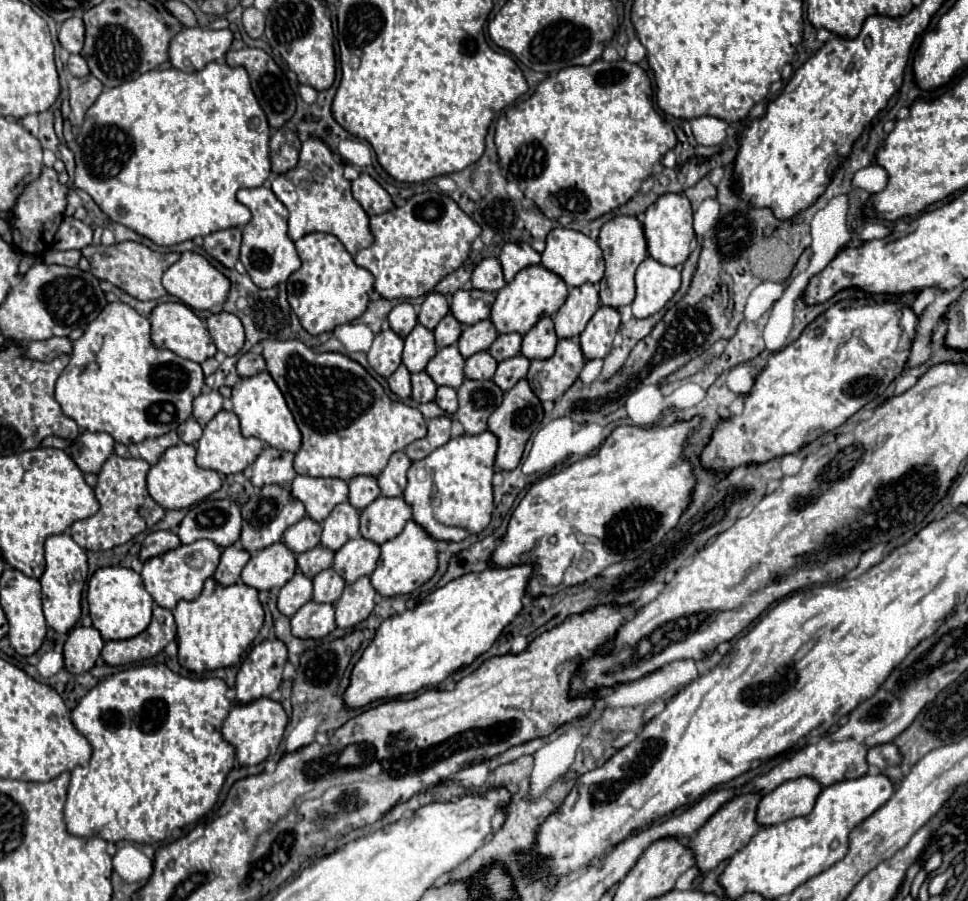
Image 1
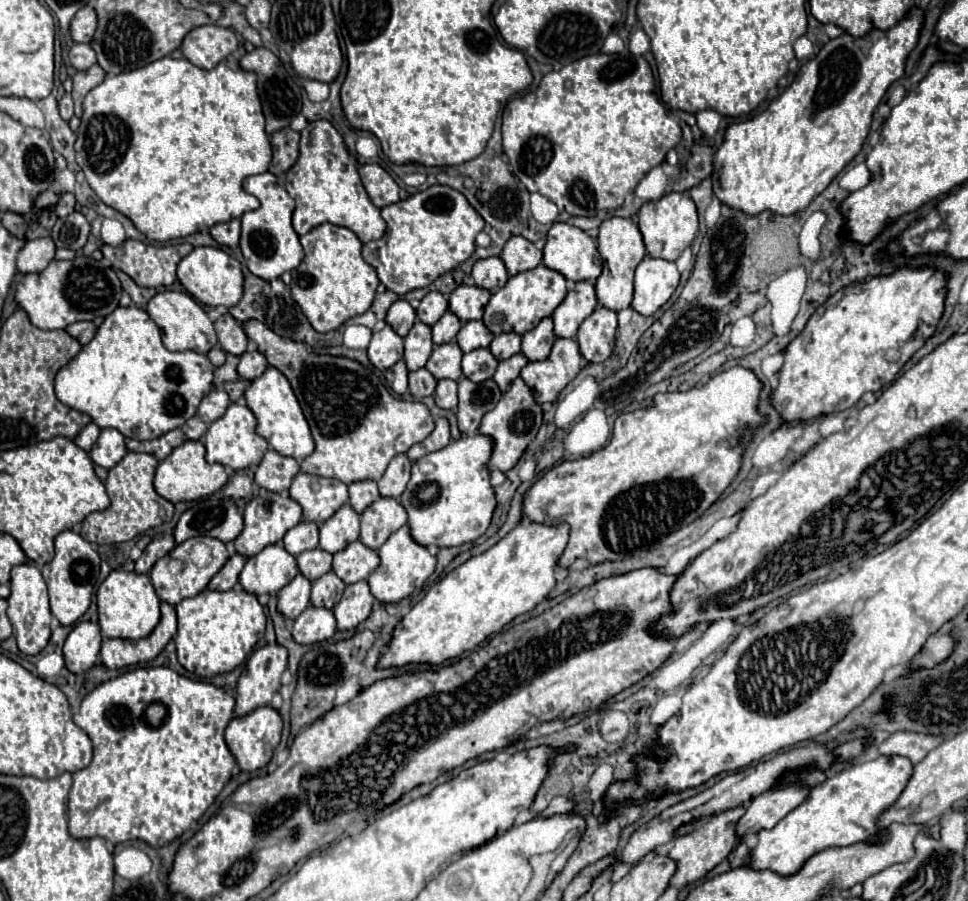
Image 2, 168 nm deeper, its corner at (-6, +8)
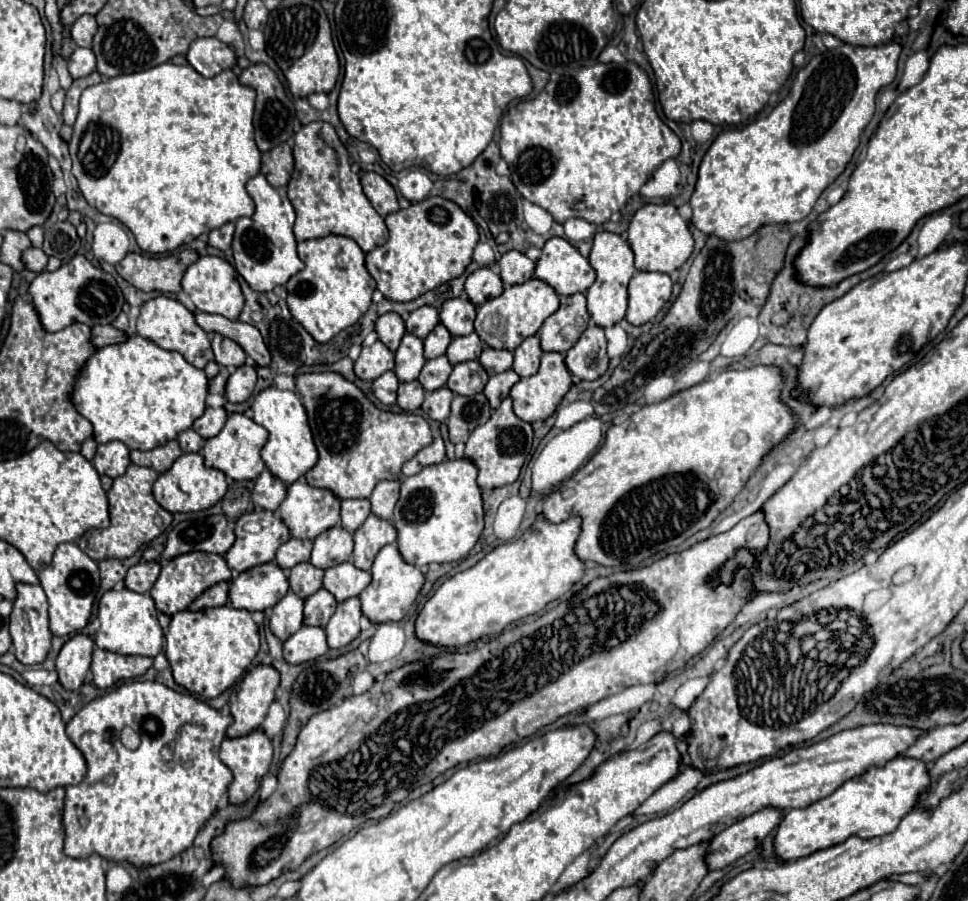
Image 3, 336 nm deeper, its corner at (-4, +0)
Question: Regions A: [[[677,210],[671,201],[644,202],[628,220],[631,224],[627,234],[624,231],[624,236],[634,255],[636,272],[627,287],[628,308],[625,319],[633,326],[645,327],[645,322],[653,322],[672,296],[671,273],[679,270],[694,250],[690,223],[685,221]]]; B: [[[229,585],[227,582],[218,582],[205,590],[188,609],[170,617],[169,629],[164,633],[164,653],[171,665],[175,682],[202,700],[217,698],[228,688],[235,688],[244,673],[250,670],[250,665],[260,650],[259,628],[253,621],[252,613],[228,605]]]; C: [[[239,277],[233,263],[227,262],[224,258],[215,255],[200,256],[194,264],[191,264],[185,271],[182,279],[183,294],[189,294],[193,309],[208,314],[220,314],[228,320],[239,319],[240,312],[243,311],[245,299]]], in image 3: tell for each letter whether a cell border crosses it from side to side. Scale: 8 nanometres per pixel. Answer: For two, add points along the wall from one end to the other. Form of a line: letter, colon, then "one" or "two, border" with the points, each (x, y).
A: two, border (636, 271), (660, 271), (669, 275)
B: two, border (227, 605), (206, 607), (198, 610), (188, 609)
C: one

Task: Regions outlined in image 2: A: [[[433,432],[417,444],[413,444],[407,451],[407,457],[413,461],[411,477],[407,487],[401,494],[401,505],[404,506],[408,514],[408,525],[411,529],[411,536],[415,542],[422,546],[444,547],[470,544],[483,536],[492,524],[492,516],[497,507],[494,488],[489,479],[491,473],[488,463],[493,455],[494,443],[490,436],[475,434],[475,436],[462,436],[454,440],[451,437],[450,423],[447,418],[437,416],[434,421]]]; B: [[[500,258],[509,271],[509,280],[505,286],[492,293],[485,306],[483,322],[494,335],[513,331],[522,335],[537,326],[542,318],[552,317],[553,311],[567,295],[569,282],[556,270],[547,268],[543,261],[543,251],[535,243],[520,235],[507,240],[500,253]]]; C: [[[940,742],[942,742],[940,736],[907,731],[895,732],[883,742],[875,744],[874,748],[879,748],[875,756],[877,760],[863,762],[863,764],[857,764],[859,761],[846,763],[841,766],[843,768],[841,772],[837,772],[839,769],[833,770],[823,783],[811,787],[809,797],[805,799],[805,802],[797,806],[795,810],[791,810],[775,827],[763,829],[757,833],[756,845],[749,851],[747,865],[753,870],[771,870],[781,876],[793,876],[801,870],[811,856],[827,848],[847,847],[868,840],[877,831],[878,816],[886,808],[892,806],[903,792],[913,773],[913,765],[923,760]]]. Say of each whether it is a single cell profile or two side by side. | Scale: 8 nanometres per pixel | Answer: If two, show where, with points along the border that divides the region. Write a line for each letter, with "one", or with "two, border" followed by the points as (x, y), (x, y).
A: two, border (452, 440), (432, 451), (413, 461)
B: two, border (541, 263), (531, 269), (526, 269), (510, 276)
C: two, border (877, 755), (903, 755), (913, 764)

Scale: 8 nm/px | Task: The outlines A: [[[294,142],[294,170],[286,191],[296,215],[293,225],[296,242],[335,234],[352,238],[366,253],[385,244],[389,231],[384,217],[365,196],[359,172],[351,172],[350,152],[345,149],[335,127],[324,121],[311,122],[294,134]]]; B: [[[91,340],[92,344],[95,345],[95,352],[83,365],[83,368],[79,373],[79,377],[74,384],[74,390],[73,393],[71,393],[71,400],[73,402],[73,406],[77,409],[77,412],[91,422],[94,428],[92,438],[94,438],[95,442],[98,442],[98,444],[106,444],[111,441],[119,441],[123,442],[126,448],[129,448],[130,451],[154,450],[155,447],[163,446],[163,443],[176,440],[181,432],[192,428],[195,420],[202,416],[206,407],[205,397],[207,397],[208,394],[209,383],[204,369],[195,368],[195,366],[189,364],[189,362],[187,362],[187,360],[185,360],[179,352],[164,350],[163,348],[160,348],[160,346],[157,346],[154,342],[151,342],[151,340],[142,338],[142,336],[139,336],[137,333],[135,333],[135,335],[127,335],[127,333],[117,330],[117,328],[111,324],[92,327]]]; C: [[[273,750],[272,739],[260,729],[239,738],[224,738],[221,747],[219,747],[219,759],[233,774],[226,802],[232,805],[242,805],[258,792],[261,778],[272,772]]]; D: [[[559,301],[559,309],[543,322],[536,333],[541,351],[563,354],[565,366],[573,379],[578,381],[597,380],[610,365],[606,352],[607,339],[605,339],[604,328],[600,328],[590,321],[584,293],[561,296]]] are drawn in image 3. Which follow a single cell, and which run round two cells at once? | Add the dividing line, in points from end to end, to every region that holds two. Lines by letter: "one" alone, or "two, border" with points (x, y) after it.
A: one
B: two, border (128, 335), (122, 342), (102, 345), (95, 349)
C: one
D: two, border (591, 322), (578, 338), (564, 355)

